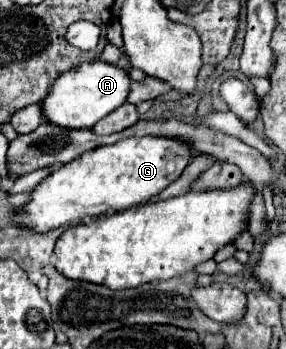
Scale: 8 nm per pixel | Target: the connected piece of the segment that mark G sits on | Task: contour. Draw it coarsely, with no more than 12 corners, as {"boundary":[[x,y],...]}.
{"boundary":[[126,138],[44,178],[16,222],[36,232],[144,204],[192,144]]}

